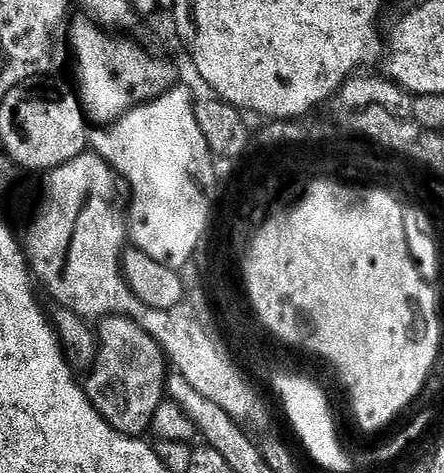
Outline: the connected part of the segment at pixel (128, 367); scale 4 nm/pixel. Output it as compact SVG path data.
M107 316L96 325L97 357L83 387L89 401L115 431L125 436L144 437L153 427L155 410L166 399L167 357L143 326L126 316Z

